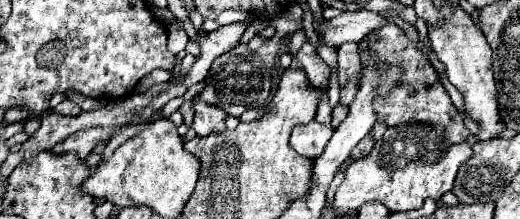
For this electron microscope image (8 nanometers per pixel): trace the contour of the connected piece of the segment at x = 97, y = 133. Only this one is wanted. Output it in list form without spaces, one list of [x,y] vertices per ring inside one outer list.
[[[88,128],[84,132],[76,132],[76,136],[68,136],[68,140],[62,140],[50,152],[52,154],[76,152],[80,156],[80,160],[86,160],[86,156],[94,150],[94,146],[100,144],[102,140],[110,140],[116,130],[118,128]]]

